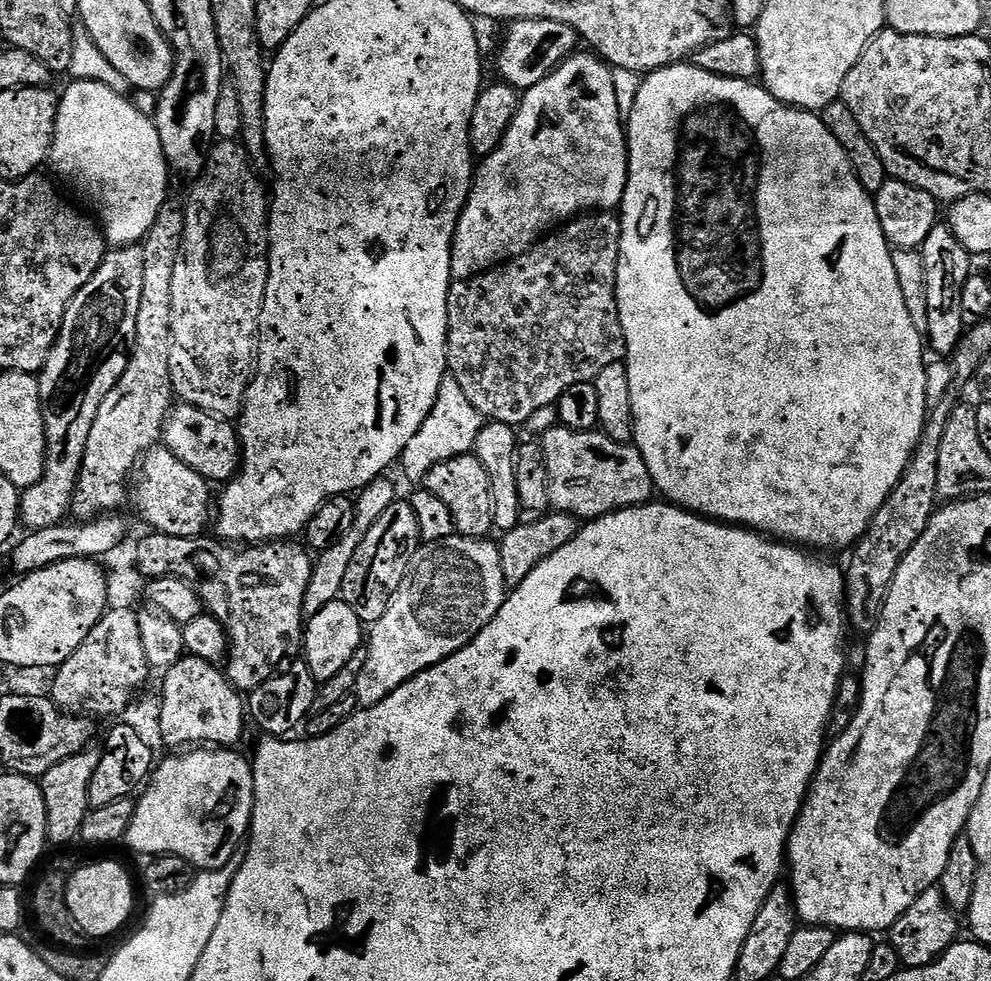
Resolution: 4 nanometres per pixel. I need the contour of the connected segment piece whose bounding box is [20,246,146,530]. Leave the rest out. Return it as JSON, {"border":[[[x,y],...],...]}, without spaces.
{"border":[[[117,247],[104,257],[94,278],[78,290],[66,310],[56,345],[38,373],[48,446],[42,478],[23,489],[20,497],[20,519],[25,529],[54,526],[71,513],[90,426],[94,426],[106,394],[114,390],[132,357],[145,275],[143,247]]]}

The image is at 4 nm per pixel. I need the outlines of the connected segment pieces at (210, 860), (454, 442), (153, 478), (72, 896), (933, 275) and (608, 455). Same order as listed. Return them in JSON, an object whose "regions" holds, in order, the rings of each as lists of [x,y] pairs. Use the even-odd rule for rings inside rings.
{"regions":[[[[200,746],[195,750],[184,750],[179,754],[168,754],[172,756],[168,756],[164,761],[157,763],[155,765],[154,771],[147,781],[146,787],[143,789],[144,797],[139,797],[139,800],[136,803],[136,813],[134,814],[134,818],[130,822],[130,826],[128,827],[128,835],[126,837],[126,844],[129,844],[130,847],[133,848],[136,852],[141,852],[144,855],[144,858],[155,858],[158,856],[181,856],[182,858],[186,858],[191,862],[193,868],[197,870],[207,870],[209,868],[221,868],[222,866],[226,866],[226,862],[230,862],[230,858],[234,855],[235,852],[241,851],[242,845],[245,843],[246,837],[249,835],[251,826],[252,826],[252,807],[254,806],[254,802],[256,799],[254,798],[254,774],[252,773],[252,760],[249,757],[244,757],[242,753],[236,752],[240,750],[233,750],[228,746]]],[[[450,374],[445,375],[438,398],[418,434],[406,442],[406,450],[400,455],[399,463],[404,464],[404,476],[408,480],[427,481],[436,466],[450,458],[469,455],[475,449],[481,432],[486,427],[486,417],[470,402],[466,390]]],[[[157,446],[142,457],[134,480],[134,504],[136,500],[149,529],[170,534],[174,538],[204,536],[214,520],[212,488],[205,476],[179,460],[168,447]]],[[[116,860],[88,864],[68,876],[66,906],[85,937],[112,936],[132,916],[132,880]]],[[[937,222],[934,230],[926,238],[922,249],[927,268],[926,295],[929,299],[929,328],[926,331],[926,344],[940,356],[951,357],[964,337],[966,325],[962,314],[962,288],[969,276],[973,275],[974,257],[958,242],[947,223]]],[[[563,426],[543,433],[542,443],[555,511],[569,512],[577,520],[587,522],[623,508],[637,508],[653,499],[652,475],[640,449],[631,443],[620,444],[600,430],[579,432]]]]}

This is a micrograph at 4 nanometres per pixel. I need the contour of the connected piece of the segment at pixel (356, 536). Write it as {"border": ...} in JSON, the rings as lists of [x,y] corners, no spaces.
{"border":[[[388,478],[375,480],[367,484],[365,488],[360,489],[355,497],[356,517],[354,518],[354,526],[350,526],[350,534],[346,534],[346,538],[342,538],[342,542],[338,542],[338,546],[330,546],[330,550],[321,552],[315,557],[312,578],[304,603],[305,617],[314,617],[326,605],[333,604],[334,601],[341,599],[346,582],[346,570],[350,570],[350,562],[354,562],[354,554],[358,550],[358,546],[362,546],[370,526],[374,526],[374,522],[378,522],[378,518],[382,518],[382,514],[386,514],[386,510],[391,504],[396,503],[397,499],[396,488],[388,481]]]}

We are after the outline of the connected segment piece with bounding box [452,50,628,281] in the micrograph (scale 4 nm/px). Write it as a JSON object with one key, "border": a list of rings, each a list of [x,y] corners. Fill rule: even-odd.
{"border":[[[580,50],[568,57],[538,86],[527,89],[521,97],[518,114],[512,119],[506,134],[500,139],[500,147],[495,148],[489,156],[479,161],[472,181],[472,195],[468,197],[468,207],[460,215],[460,225],[456,228],[456,242],[452,246],[452,279],[469,280],[482,272],[490,272],[507,264],[515,256],[528,252],[549,232],[576,219],[581,214],[592,214],[597,210],[616,210],[624,202],[624,191],[628,185],[628,138],[626,124],[620,114],[618,95],[615,93],[613,69],[605,64],[599,56],[588,50]]]}

